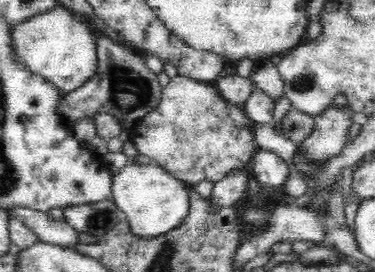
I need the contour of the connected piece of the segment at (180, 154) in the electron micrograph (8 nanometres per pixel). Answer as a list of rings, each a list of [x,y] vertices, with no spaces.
[[[176,76],[170,80],[168,86],[162,90],[160,103],[157,108],[148,112],[148,115],[142,117],[134,131],[132,131],[132,140],[136,143],[138,151],[142,157],[150,157],[156,161],[156,165],[162,165],[172,176],[182,182],[188,181],[188,185],[197,185],[202,179],[212,179],[219,181],[234,170],[250,164],[252,156],[256,152],[257,145],[254,139],[246,137],[248,131],[245,129],[236,129],[234,121],[229,117],[228,102],[220,95],[218,88],[205,82],[199,82],[195,79],[184,76]]]

